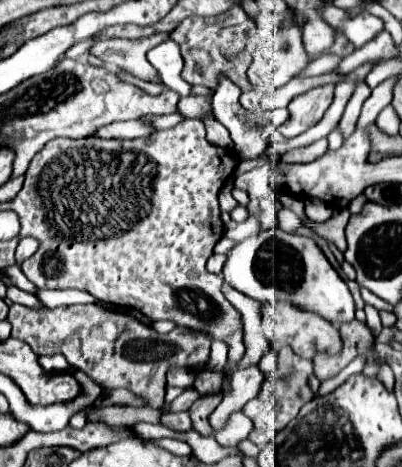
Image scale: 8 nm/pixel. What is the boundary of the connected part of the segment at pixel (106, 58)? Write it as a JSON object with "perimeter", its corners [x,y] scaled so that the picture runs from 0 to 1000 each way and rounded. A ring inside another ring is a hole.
{"perimeter":[[[386,71],[356,84],[251,84],[221,105],[221,113],[246,122],[266,143],[296,143],[356,173],[400,178],[391,152],[361,126],[361,113],[415,84],[420,71]]]}

